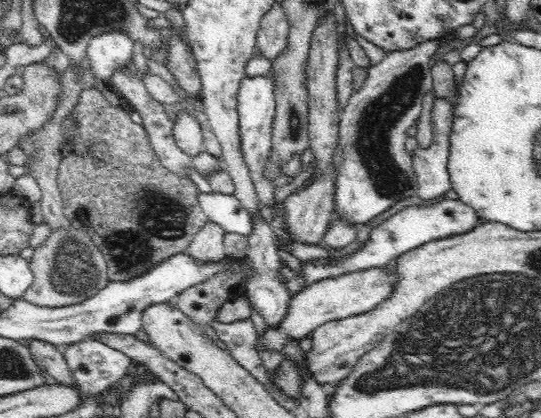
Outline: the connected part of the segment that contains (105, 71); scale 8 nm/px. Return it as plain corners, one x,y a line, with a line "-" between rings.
129,31
104,33
91,38
86,49
84,65
99,79
109,81
112,73
129,66
139,41
130,36

